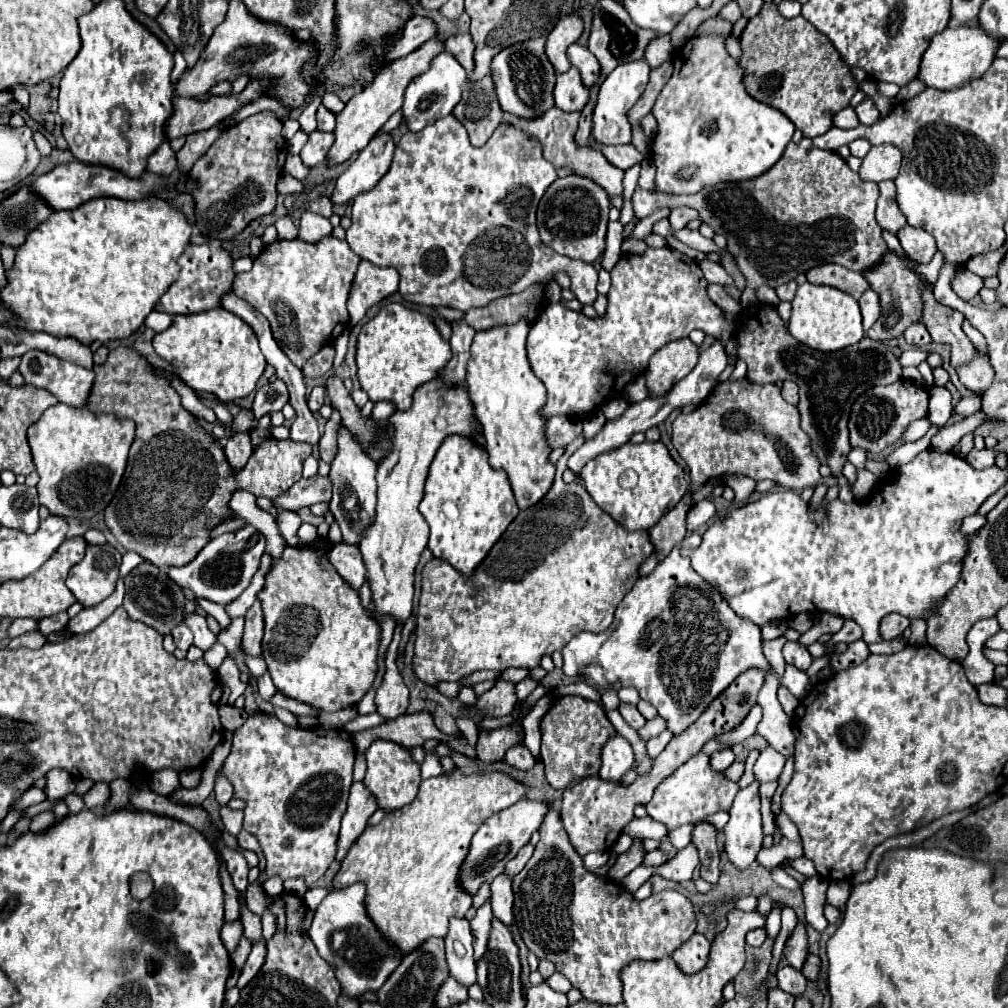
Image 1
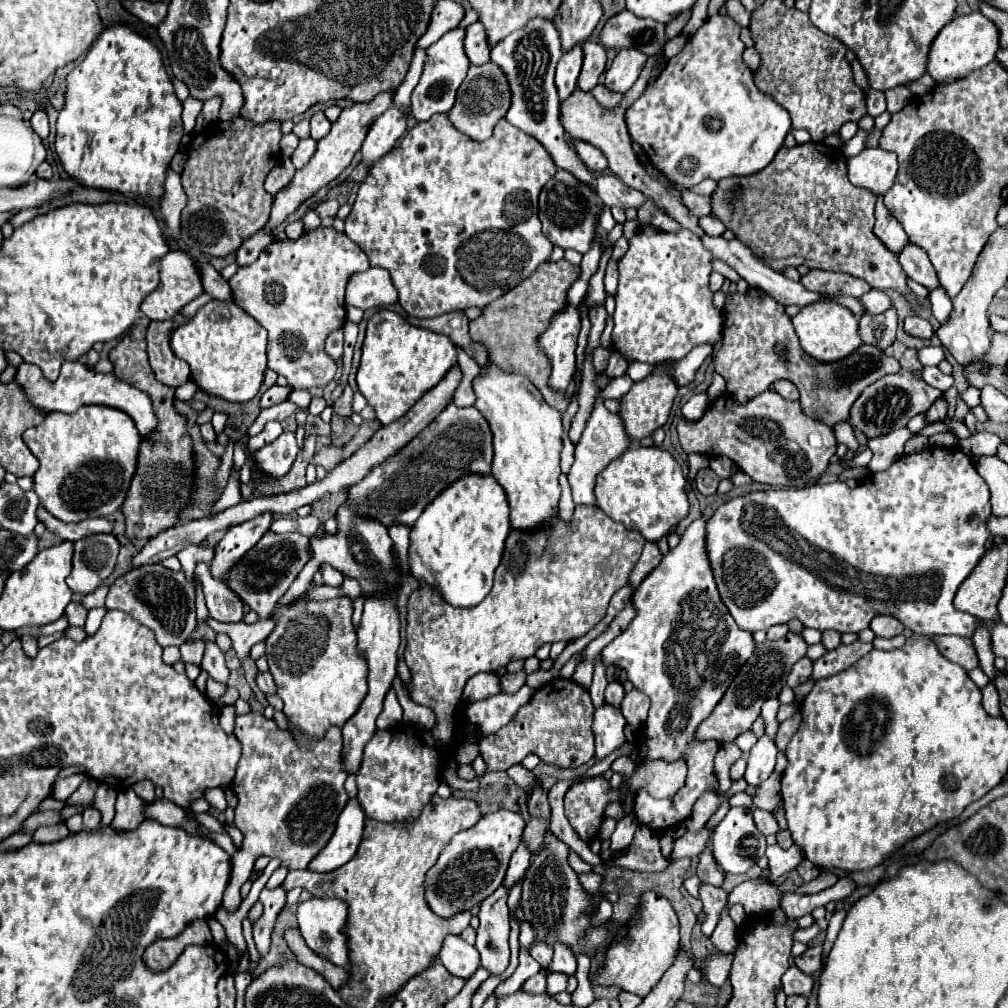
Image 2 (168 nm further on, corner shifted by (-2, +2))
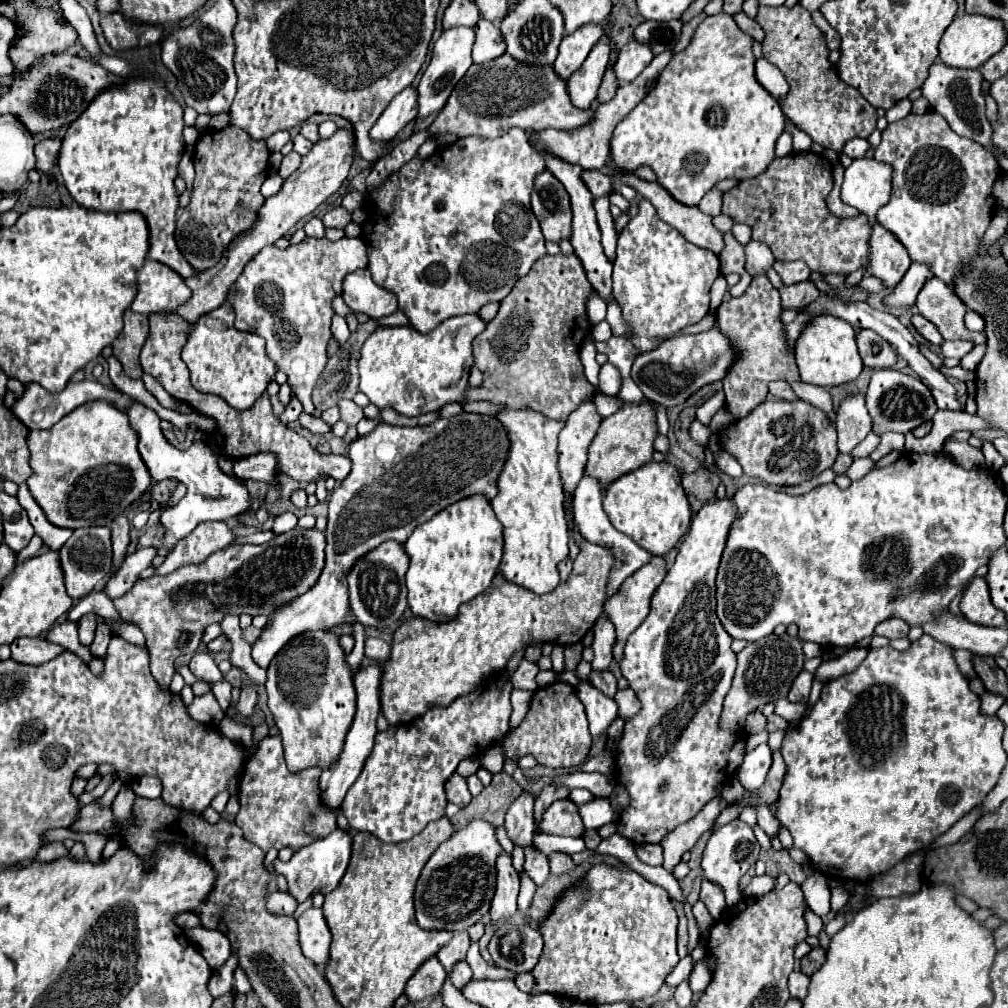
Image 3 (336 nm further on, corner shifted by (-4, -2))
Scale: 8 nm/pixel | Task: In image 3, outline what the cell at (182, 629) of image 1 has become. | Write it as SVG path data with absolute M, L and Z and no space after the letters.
M196 652L188 666L190 666L192 674L198 680L204 680L208 684L214 684L214 682L218 682L222 678L222 674L220 674L220 670L218 670L218 666L216 666L210 652Z

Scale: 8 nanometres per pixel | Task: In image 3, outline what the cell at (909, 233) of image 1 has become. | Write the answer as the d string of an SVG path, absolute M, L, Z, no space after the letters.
M936 276L930 278L922 292L918 294L916 306L924 318L928 318L942 334L944 340L958 340L958 338L970 338L976 344L982 344L986 338L980 332L970 332L964 326L964 314L966 306L962 300L954 294L954 290L938 280Z

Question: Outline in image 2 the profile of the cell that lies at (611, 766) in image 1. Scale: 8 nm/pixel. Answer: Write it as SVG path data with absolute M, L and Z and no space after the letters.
M606 702L604 706L594 708L592 716L594 716L592 730L594 730L594 742L596 742L596 758L602 760L612 750L624 744L626 720L616 706L606 704Z

